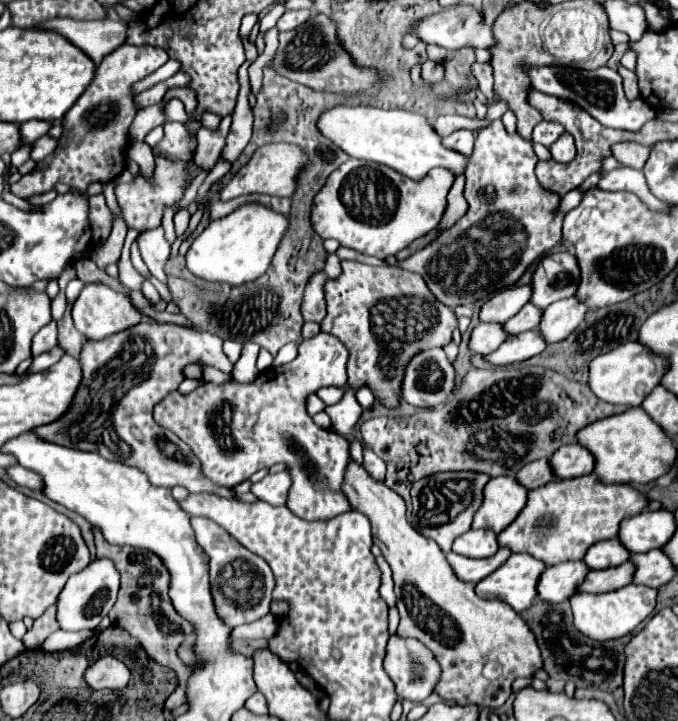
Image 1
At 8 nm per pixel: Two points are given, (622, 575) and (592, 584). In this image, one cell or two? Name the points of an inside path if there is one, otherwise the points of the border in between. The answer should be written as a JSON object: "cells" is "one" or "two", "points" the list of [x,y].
{"cells":"one","points":[[607,580]]}

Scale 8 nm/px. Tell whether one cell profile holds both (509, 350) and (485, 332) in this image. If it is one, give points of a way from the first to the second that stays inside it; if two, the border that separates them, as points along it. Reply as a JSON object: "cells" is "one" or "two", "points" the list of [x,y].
{"cells":"two","points":[[484,355],[487,355],[488,353],[495,351],[507,339],[507,336]]}

